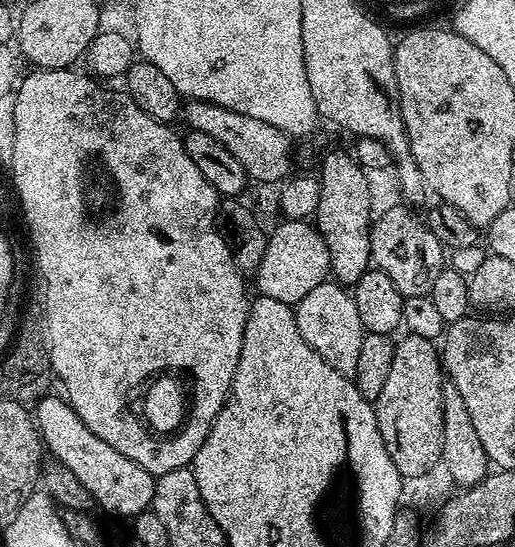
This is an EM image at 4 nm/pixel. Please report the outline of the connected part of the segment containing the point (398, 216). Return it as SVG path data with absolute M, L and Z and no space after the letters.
M401 206L390 207L379 219L377 216L373 220L370 228L370 257L377 270L392 277L392 285L396 285L396 289L404 297L429 295L432 281L436 281L436 277L444 269L444 248L425 222L410 212L413 210L409 206Z

